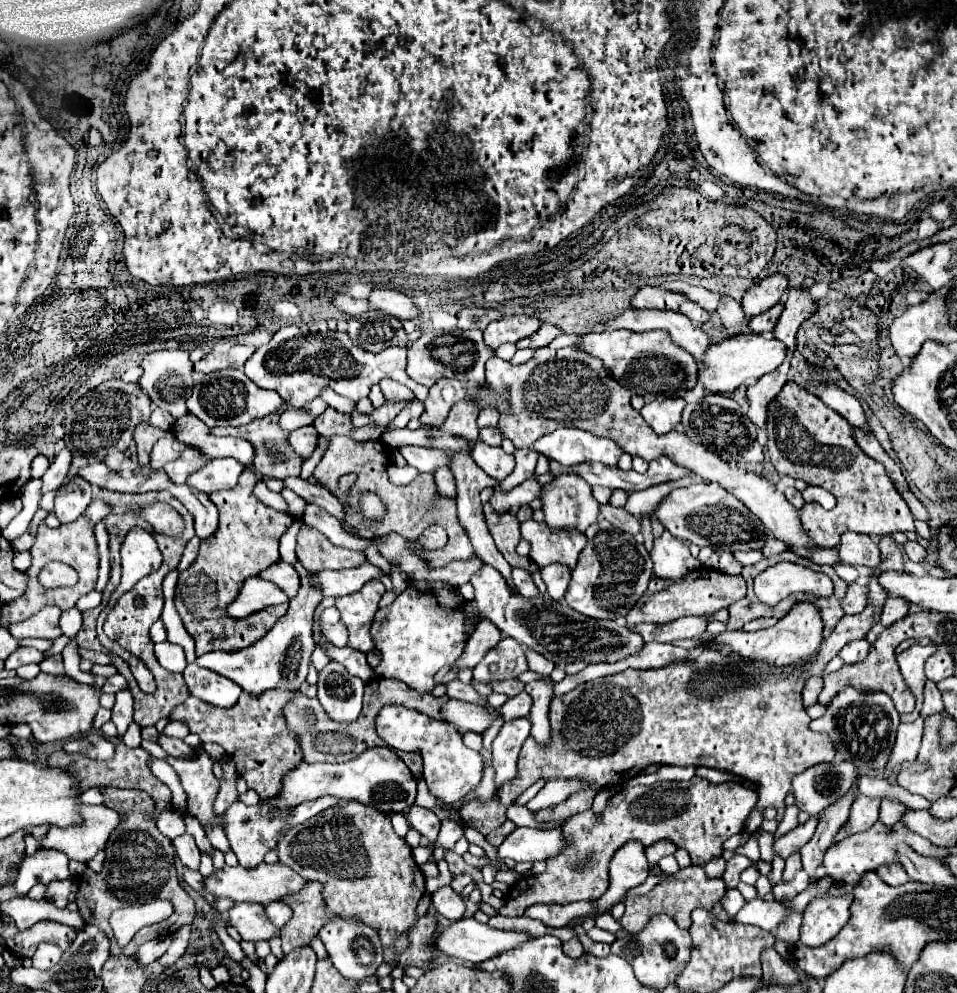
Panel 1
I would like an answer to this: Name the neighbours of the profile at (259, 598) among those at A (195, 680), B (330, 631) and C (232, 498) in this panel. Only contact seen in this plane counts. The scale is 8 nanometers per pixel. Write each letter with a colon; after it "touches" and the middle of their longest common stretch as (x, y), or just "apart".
A: apart
B: apart
C: touches (252, 612)

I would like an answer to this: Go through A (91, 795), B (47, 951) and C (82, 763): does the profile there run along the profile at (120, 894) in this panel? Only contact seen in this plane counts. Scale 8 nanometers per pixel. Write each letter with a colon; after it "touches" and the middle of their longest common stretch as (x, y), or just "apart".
A: touches (103, 795)
B: apart
C: touches (138, 789)

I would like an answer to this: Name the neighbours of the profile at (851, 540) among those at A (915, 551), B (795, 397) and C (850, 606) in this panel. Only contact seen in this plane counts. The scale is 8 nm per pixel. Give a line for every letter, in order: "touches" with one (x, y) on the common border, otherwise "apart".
A: apart
B: touches (855, 532)
C: apart

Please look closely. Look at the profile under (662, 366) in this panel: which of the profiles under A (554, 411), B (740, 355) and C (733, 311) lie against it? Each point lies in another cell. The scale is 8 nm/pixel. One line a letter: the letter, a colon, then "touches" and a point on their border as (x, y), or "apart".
A: touches (605, 368)
B: touches (697, 374)
C: apart

